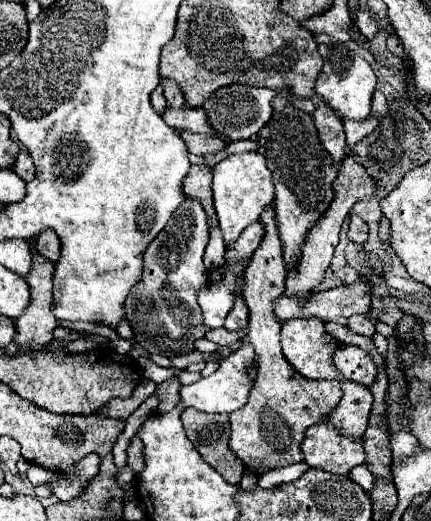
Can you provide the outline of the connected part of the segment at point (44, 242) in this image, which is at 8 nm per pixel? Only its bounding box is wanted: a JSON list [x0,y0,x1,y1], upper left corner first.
[36,229,62,261]

